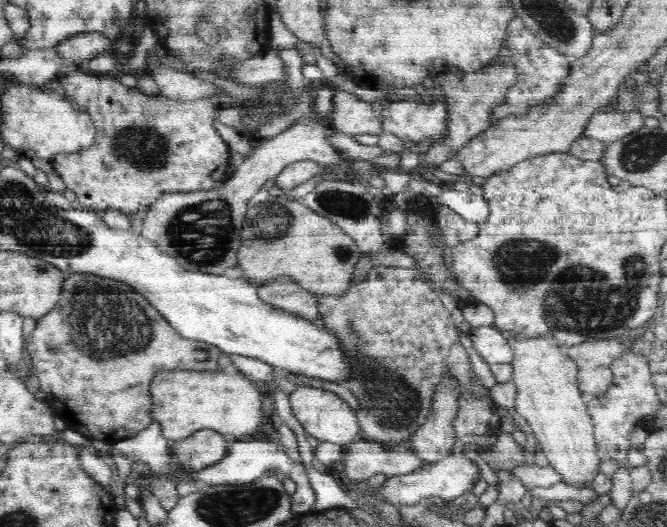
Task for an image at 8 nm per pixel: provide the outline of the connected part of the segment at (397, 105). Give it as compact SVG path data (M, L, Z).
M440 95L436 104L424 104L416 99L384 103L379 115L382 130L397 135L404 142L441 141L447 134L444 95Z

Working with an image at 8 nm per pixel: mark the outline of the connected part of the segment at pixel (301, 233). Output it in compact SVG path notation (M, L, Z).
M285 194L270 197L267 201L247 209L245 221L243 222L239 250L236 253L238 263L236 268L242 268L244 279L248 283L268 285L277 277L290 277L296 285L308 291L312 295L320 297L340 297L351 288L351 281L358 260L363 255L358 249L355 240L348 236L338 224L320 216L318 212L306 208L302 198L293 199Z

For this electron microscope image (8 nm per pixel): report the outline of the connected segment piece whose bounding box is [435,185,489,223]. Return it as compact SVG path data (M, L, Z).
M445 185L444 192L436 197L435 202L448 205L467 221L486 222L489 217L489 206L483 195L456 191L451 186Z

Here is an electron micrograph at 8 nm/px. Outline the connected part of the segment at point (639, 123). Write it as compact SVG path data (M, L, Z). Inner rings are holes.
M609 106L594 113L590 118L583 136L600 142L614 142L627 134L644 127L644 116L636 110L617 112Z

